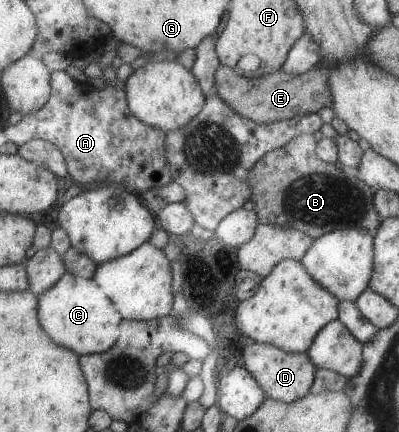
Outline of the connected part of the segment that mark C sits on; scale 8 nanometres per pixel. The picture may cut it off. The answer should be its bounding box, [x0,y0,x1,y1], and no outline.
[37,272,122,356]

